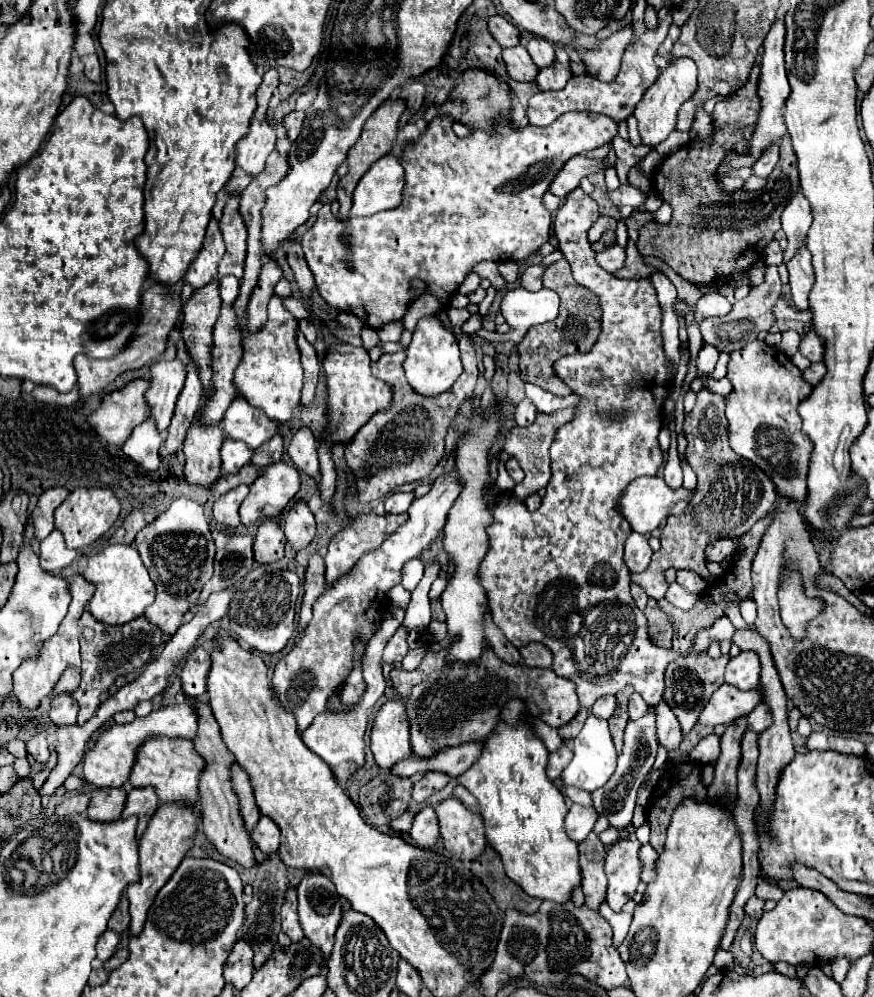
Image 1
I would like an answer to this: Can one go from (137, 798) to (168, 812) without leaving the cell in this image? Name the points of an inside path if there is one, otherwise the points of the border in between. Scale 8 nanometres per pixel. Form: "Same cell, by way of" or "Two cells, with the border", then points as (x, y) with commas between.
Two cells, with the border (138, 840), (143, 836), (151, 817), (157, 812), (160, 802)

